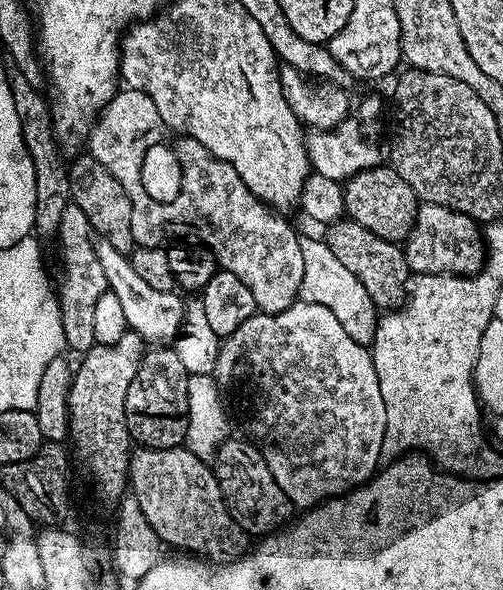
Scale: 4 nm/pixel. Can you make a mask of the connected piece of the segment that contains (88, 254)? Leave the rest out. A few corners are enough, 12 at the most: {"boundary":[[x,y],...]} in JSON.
{"boundary":[[71,204],[56,235],[62,257],[62,327],[67,347],[96,344],[92,312],[108,288],[88,233]]}

